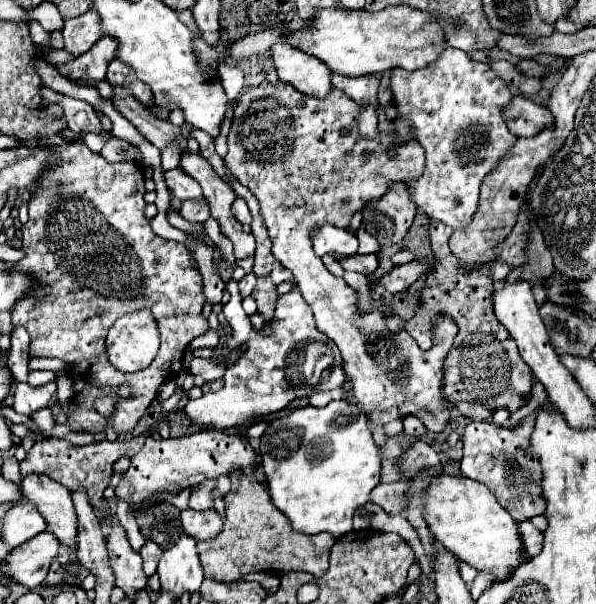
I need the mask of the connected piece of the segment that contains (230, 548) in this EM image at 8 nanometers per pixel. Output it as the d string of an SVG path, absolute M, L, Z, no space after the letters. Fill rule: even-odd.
M257 467L251 473L233 471L231 491L225 495L225 523L223 531L211 541L197 541L199 561L205 579L213 581L237 581L245 573L289 573L305 571L319 579L327 571L329 551L335 539L331 533L301 535L291 529L289 519L269 501L269 493L263 481L259 481Z

